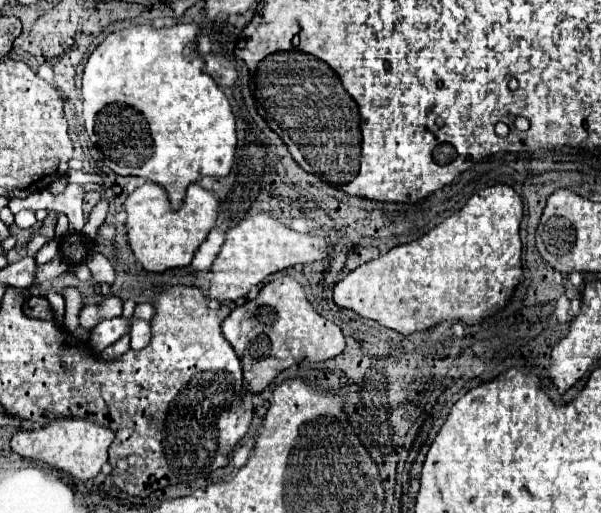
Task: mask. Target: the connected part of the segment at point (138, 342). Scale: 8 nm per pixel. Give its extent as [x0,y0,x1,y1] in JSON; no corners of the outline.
[131,320,151,350]

